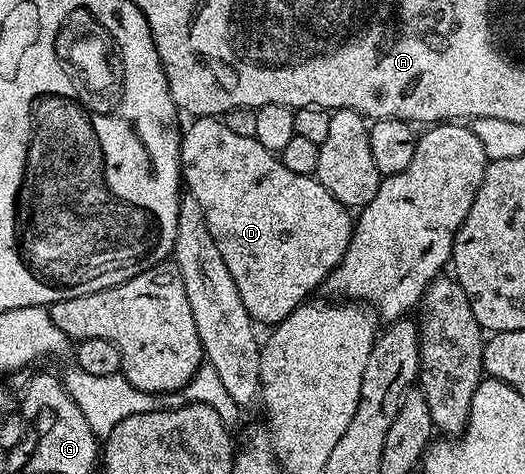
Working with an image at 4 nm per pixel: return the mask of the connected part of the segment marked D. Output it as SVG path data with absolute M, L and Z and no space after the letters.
M195 117L190 120L191 124L186 124L185 130L182 132L181 138L179 140L179 165L181 168L181 179L185 184L186 190L193 197L197 197L197 201L201 204L201 210L205 213L205 222L209 225L209 233L213 233L213 241L217 241L217 249L221 253L221 258L225 260L225 265L229 269L230 275L233 277L233 285L237 285L237 293L241 293L241 301L245 301L245 309L248 313L251 314L252 320L256 324L262 325L262 323L268 323L268 325L274 325L279 323L285 317L289 317L289 313L293 313L293 309L297 309L303 304L303 302L308 298L307 295L310 291L315 291L324 286L327 282L328 275L331 274L331 271L335 268L336 265L341 261L341 257L345 253L345 249L349 245L349 241L351 240L351 232L353 230L353 215L348 208L343 207L341 205L341 201L337 201L337 197L333 197L333 193L329 193L329 189L325 189L325 185L321 185L319 180L310 176L310 175L302 175L301 173L292 173L291 170L285 169L285 165L281 160L279 160L278 154L273 151L265 150L262 145L255 139L255 137L241 137L237 133L232 133L230 129L225 129L225 125L223 124L222 118L219 117Z

